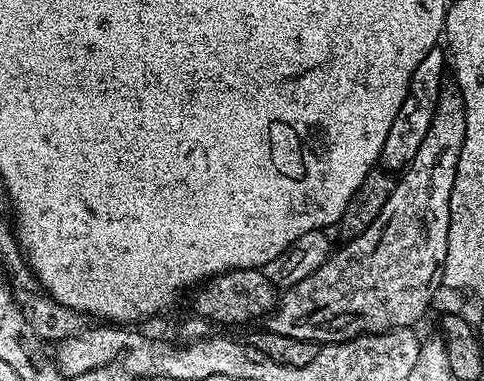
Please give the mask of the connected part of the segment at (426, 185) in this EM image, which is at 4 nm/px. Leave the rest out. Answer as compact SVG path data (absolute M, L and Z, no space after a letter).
M442 93L435 108L435 120L419 144L411 165L400 175L394 185L383 212L362 234L353 234L342 250L334 249L318 270L311 272L307 280L288 287L268 319L268 329L279 336L291 336L295 340L311 340L318 344L345 342L360 334L375 334L386 330L409 328L429 310L437 289L442 289L444 262L447 260L449 205L455 184L459 156L463 152L463 140L467 136L465 102L460 93Z

